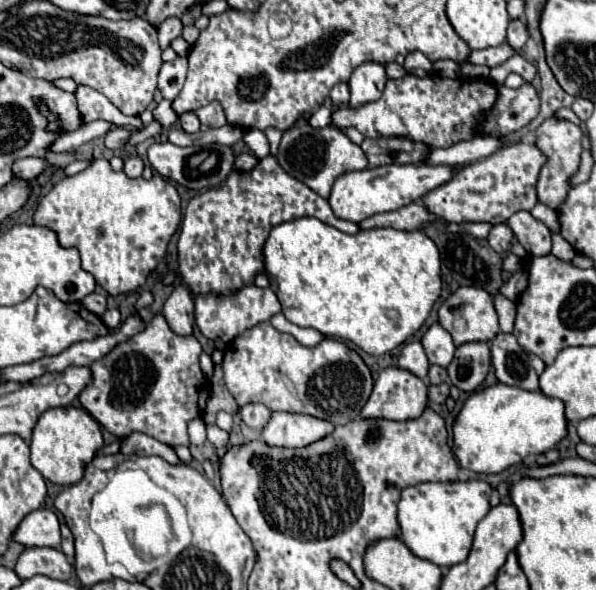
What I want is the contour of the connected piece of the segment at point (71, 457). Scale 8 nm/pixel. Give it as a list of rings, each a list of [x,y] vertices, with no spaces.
[[[54,407],[40,415],[32,441],[30,441],[30,461],[32,465],[56,485],[74,485],[82,479],[86,465],[92,461],[94,453],[102,447],[102,431],[98,421],[78,407]]]

